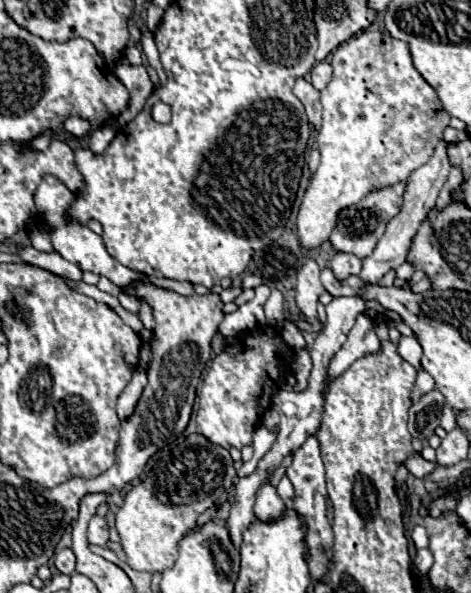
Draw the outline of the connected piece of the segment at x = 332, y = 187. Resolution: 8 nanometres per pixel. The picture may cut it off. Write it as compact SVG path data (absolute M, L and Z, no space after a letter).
M363 30L351 36L333 50L331 66L333 78L327 88L321 90L323 124L317 134L321 162L307 186L297 214L297 238L301 248L307 250L315 250L329 240L341 210L357 204L373 190L405 182L413 170L423 166L433 156L433 150L451 120L451 116L443 110L437 92L413 66L409 44L391 38L387 32Z

